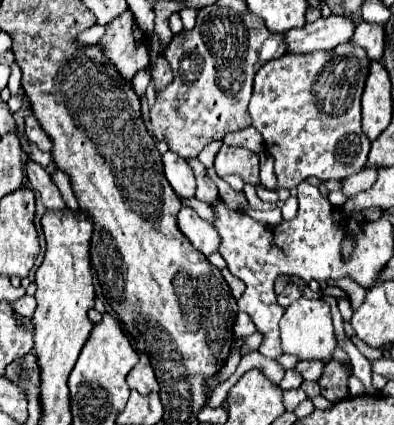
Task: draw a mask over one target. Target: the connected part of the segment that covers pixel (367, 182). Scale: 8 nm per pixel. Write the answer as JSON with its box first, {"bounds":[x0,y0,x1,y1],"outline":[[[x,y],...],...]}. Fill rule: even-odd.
{"bounds":[340,169,376,199],"outline":[[[364,169],[364,171],[358,171],[356,175],[348,177],[348,179],[342,179],[340,191],[346,195],[346,199],[352,199],[354,195],[366,191],[374,181],[376,181],[376,169]]]}

